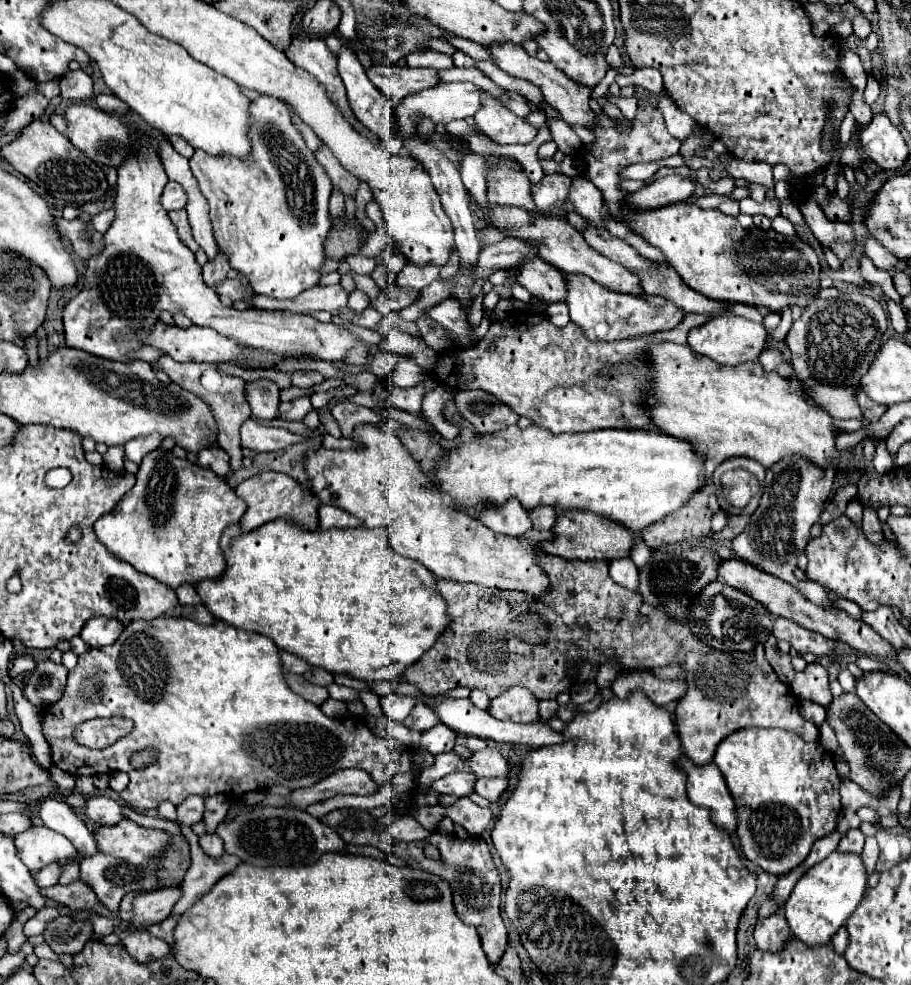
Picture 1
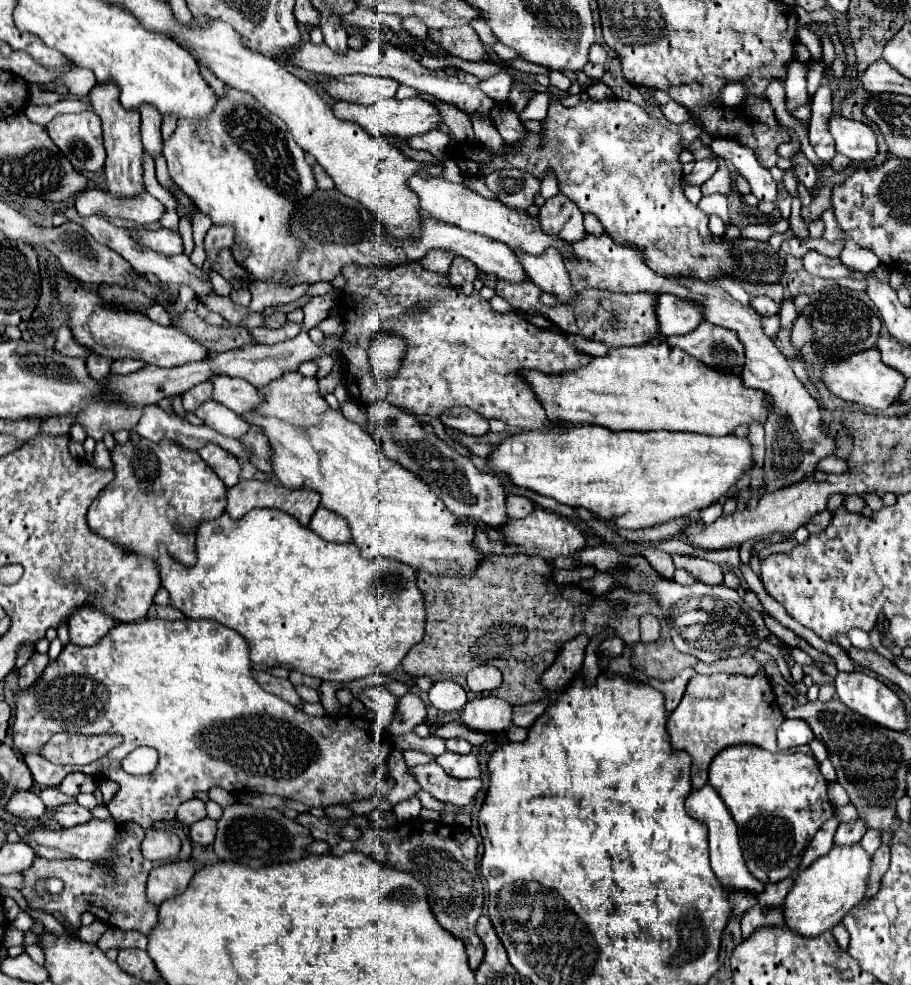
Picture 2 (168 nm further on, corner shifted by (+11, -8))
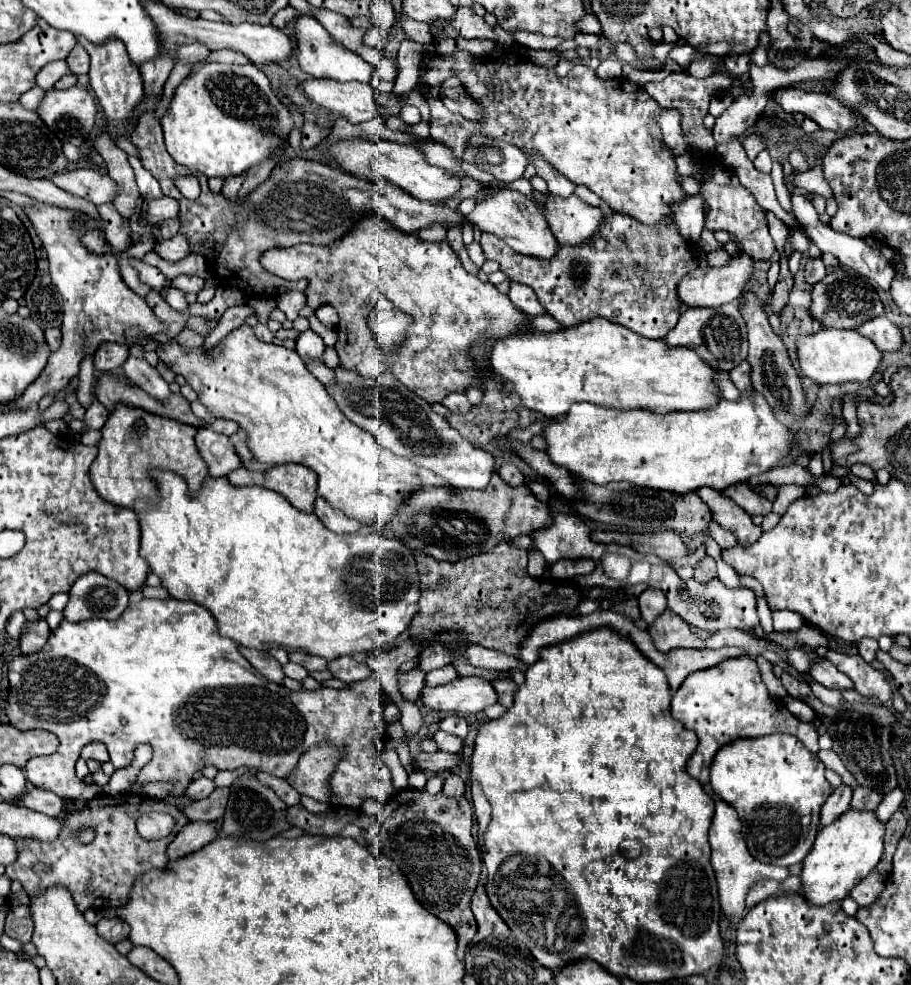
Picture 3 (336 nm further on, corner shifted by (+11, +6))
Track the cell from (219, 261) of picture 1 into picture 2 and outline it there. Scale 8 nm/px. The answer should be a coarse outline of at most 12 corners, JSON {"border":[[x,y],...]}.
{"border":[[211,226],[205,234],[205,264],[233,244],[231,226]]}

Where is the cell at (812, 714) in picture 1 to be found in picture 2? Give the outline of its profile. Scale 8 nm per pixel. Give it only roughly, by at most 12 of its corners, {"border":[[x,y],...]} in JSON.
{"border":[[785,720],[777,732],[781,750],[809,744],[803,720]]}

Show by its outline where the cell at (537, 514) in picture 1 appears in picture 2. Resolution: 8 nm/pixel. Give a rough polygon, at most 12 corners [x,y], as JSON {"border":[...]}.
{"border":[[507,496],[509,518],[521,520],[535,510],[529,498]]}

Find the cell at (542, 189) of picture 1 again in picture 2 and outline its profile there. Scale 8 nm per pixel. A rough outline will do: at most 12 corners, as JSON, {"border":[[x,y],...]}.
{"border":[[517,168],[493,170],[485,184],[499,202],[527,210],[539,180]]}

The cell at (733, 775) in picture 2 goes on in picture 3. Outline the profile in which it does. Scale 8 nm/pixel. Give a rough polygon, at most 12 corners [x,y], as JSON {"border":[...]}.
{"border":[[795,736],[733,742],[711,788],[751,856],[803,862],[833,792]]}

